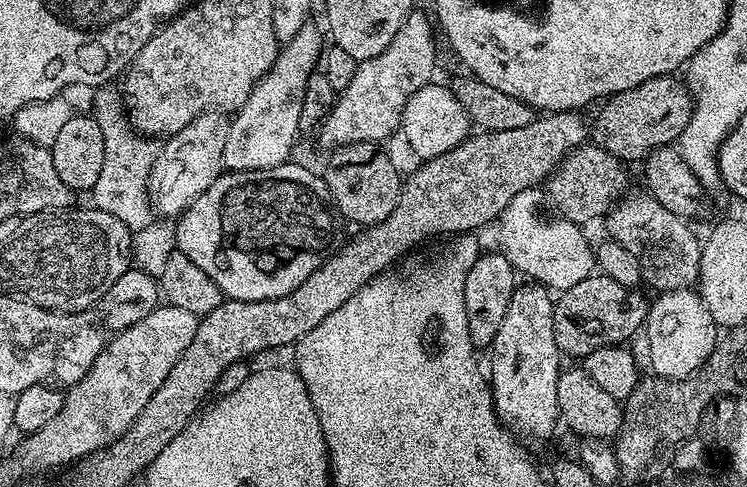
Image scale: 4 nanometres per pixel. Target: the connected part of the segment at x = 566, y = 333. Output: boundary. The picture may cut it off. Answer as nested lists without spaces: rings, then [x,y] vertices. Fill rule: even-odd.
[[[603,274],[582,278],[578,286],[570,286],[555,297],[552,309],[556,345],[565,357],[577,358],[594,354],[602,346],[627,345],[628,339],[645,327],[649,307],[649,297],[644,297],[640,290],[622,286],[622,282],[614,282],[614,278]]]

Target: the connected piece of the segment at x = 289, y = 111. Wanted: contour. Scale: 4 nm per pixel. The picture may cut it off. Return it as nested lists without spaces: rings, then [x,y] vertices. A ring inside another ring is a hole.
[[[309,22],[294,38],[281,47],[274,66],[254,86],[250,98],[231,117],[226,134],[224,166],[230,172],[266,170],[289,163],[296,132],[301,131],[302,102],[306,98],[308,80],[317,71],[326,48],[326,40]]]

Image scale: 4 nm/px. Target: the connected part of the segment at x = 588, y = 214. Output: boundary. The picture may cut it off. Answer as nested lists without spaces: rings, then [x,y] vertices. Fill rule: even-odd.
[[[588,142],[564,157],[555,172],[548,177],[546,192],[551,203],[553,200],[560,207],[557,208],[559,215],[565,220],[588,226],[591,220],[596,220],[599,216],[600,219],[607,217],[612,207],[625,195],[624,168],[625,165],[614,154]]]

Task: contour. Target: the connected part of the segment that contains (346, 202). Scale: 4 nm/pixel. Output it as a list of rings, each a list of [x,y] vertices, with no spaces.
[[[370,142],[345,144],[337,147],[336,152],[328,160],[328,165],[322,169],[326,186],[330,190],[332,200],[336,203],[337,213],[345,221],[353,220],[356,226],[367,226],[382,222],[394,206],[398,206],[402,172],[396,169],[396,164],[383,152],[383,147]]]

